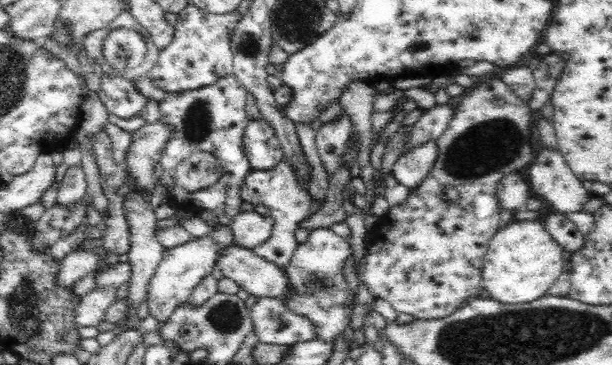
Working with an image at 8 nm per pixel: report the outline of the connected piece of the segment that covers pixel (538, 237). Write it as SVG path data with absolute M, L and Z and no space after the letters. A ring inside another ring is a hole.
M535 220L513 221L497 230L491 238L486 254L482 260L480 286L488 292L488 297L502 303L526 304L546 295L558 276L562 274L565 259L562 257L563 248L550 237L542 223Z

